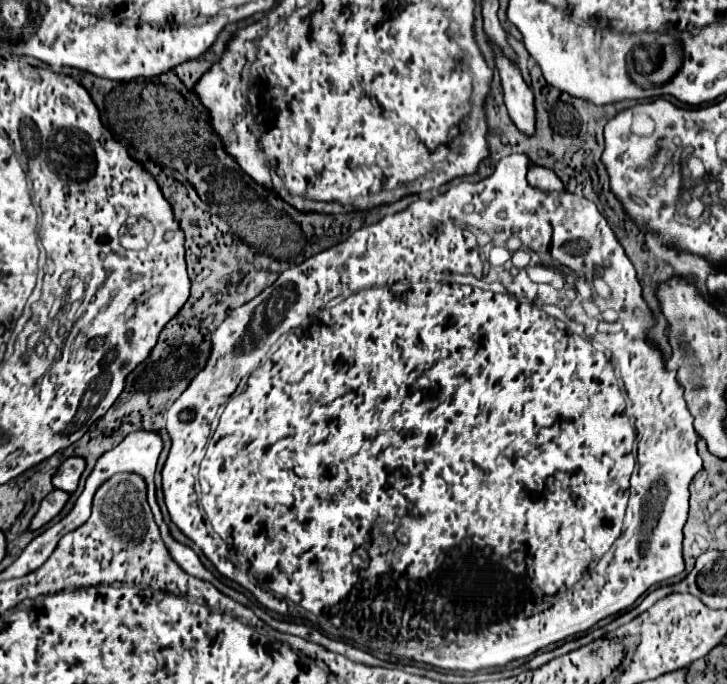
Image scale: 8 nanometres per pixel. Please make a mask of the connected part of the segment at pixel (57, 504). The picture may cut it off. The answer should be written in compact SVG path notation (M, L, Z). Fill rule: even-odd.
M52 490L52 492L42 500L40 510L38 510L36 516L32 518L28 530L38 530L38 528L42 528L44 524L48 524L54 516L58 516L58 512L64 508L66 500L68 500L68 494L66 494L66 492L62 492L62 490Z

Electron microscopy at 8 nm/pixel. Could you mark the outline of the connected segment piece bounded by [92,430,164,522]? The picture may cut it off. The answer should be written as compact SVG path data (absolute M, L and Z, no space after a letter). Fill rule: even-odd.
M136 430L128 434L116 448L102 454L94 466L92 472L108 474L110 472L136 472L140 474L148 484L148 502L152 504L152 510L156 518L162 522L160 508L156 504L156 488L154 488L154 472L160 458L160 452L164 448L164 442L158 432L148 430Z

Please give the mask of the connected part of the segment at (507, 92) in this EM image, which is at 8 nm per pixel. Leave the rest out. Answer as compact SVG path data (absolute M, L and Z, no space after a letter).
M494 46L496 52L496 64L500 70L500 78L502 78L502 88L504 88L504 102L508 108L508 114L512 118L512 122L516 124L516 128L526 134L532 136L534 132L534 122L536 122L536 108L534 108L534 94L528 88L528 84L522 80L522 74L518 70L518 66L514 66L508 58L502 56L500 48Z

